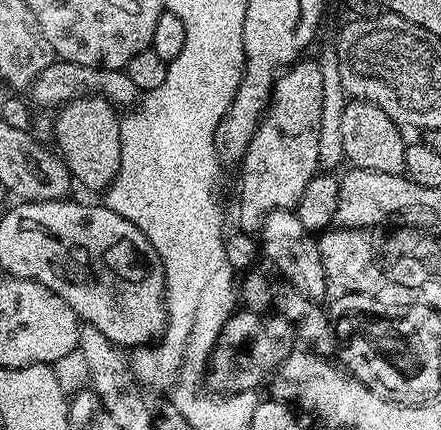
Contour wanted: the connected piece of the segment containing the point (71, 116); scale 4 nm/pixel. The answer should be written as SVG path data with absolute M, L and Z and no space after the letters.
M90 94L87 98L75 98L59 107L56 118L56 144L60 158L68 166L77 183L88 190L103 192L118 176L122 160L120 143L120 119L117 107L99 94Z

